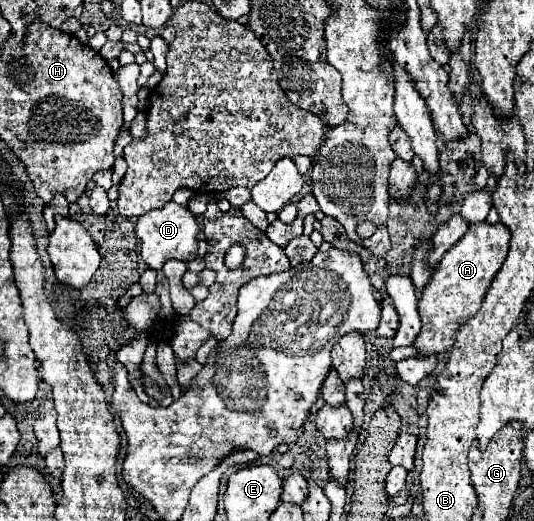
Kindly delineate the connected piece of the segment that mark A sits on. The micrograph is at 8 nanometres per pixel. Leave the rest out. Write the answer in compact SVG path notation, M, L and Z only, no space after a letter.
M479 223L471 225L467 233L445 253L441 263L435 267L429 283L423 287L419 297L419 315L421 315L421 331L415 339L415 349L419 357L439 355L449 351L455 343L455 333L469 315L475 315L485 299L485 291L489 289L493 277L503 265L509 249L509 231L501 223L489 225Z

